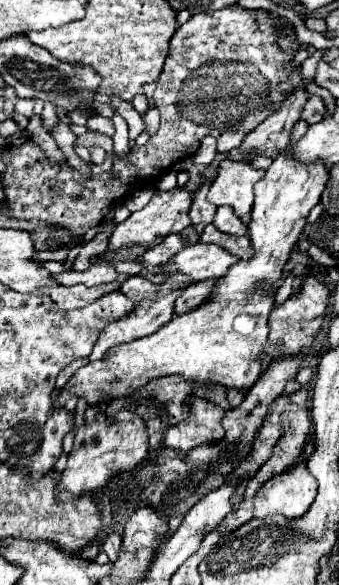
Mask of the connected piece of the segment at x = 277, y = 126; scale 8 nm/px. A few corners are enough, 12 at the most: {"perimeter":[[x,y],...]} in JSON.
{"perimeter":[[302,79],[288,103],[228,157],[252,161],[274,157],[290,143],[294,123],[310,99]]}

